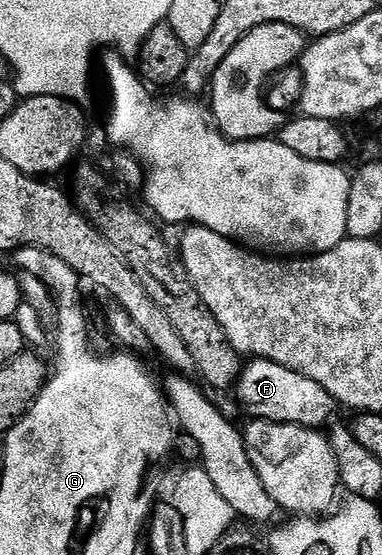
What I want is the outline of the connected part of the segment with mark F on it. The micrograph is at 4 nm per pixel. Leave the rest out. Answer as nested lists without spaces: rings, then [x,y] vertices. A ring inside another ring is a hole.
[[[263,357],[245,362],[242,374],[236,382],[237,389],[239,403],[251,413],[251,418],[259,421],[275,421],[299,425],[305,429],[321,430],[335,420],[334,396],[324,387],[320,387],[316,379],[308,379],[308,375],[300,375],[280,363],[272,363]]]

